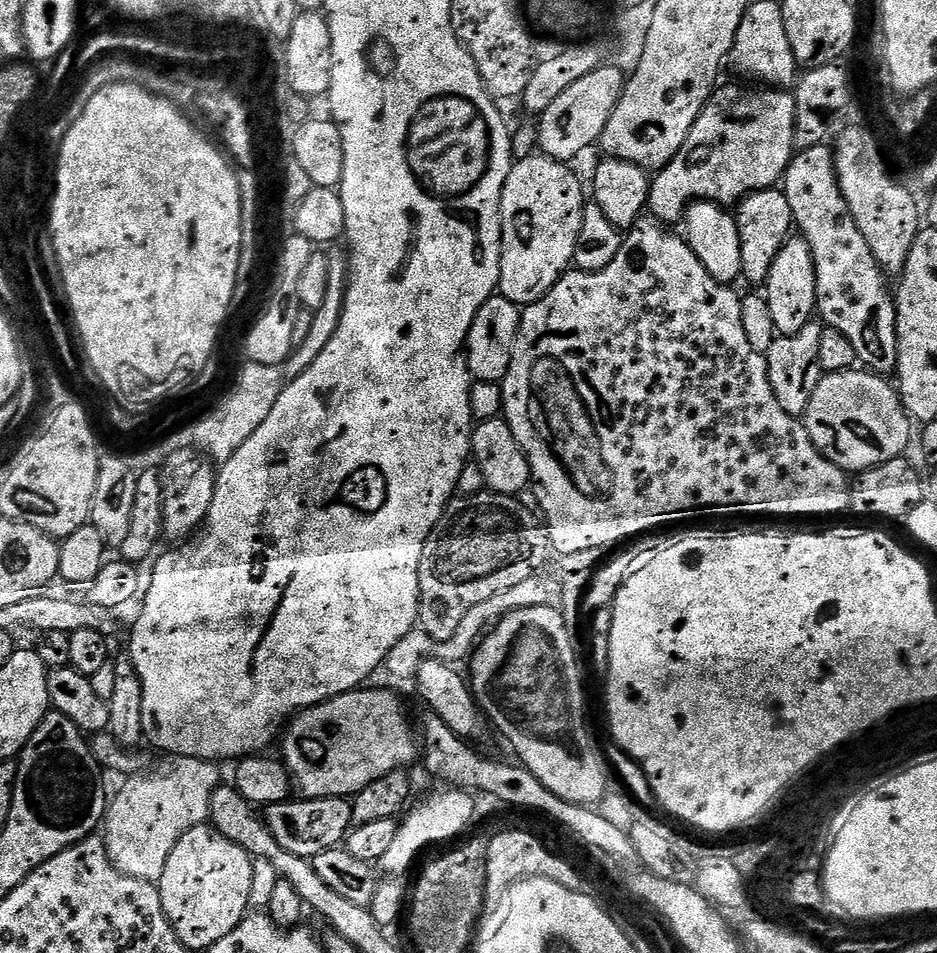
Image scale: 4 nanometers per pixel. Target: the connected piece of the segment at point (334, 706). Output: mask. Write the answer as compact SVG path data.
M372 687L305 708L287 725L282 763L307 799L355 797L378 778L407 769L416 752L418 756L418 740L412 737L414 724L408 721L403 702L384 688Z

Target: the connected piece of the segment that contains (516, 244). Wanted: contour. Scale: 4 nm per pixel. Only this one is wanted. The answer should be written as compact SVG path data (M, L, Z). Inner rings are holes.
M535 155L513 163L500 203L502 246L498 292L517 306L540 300L569 271L586 203L585 185L584 188L580 185L565 161Z

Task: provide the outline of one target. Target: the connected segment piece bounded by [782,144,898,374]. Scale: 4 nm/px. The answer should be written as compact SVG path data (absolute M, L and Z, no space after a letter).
M812 144L809 148L804 148L793 155L792 161L788 163L788 169L784 172L784 178L782 181L782 191L786 202L790 202L790 210L792 211L792 218L797 229L801 228L802 238L807 241L812 250L812 257L814 258L814 268L816 270L816 310L819 319L823 321L829 328L837 328L842 334L846 334L846 338L850 338L850 344L854 346L856 350L857 361L865 369L871 370L877 374L892 374L895 373L896 363L898 362L898 334L896 333L896 301L893 293L888 292L888 284L886 279L886 273L883 268L880 267L880 263L874 258L874 254L870 250L870 245L867 244L866 238L862 238L862 230L858 230L858 226L854 222L854 214L850 214L850 206L846 202L846 198L842 194L840 189L840 178L836 172L836 157L833 149L828 148L824 144Z

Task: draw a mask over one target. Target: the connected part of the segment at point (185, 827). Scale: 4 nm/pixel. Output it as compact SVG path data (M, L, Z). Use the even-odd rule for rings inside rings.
M181 759L176 762L169 772L161 776L139 775L127 781L128 784L117 796L111 797L108 811L102 825L102 839L104 851L108 853L110 862L123 876L130 879L144 881L147 884L156 884L166 870L166 862L182 834L198 827L209 819L208 803L212 792L221 783L220 772L215 763L206 760Z

